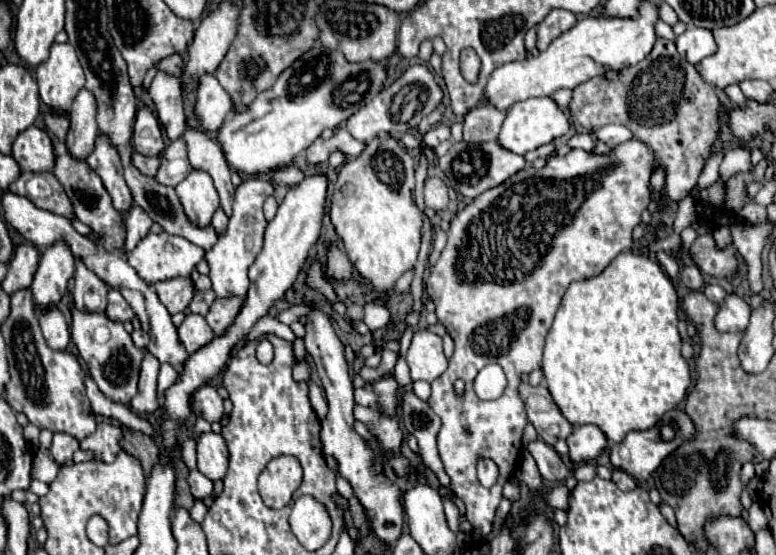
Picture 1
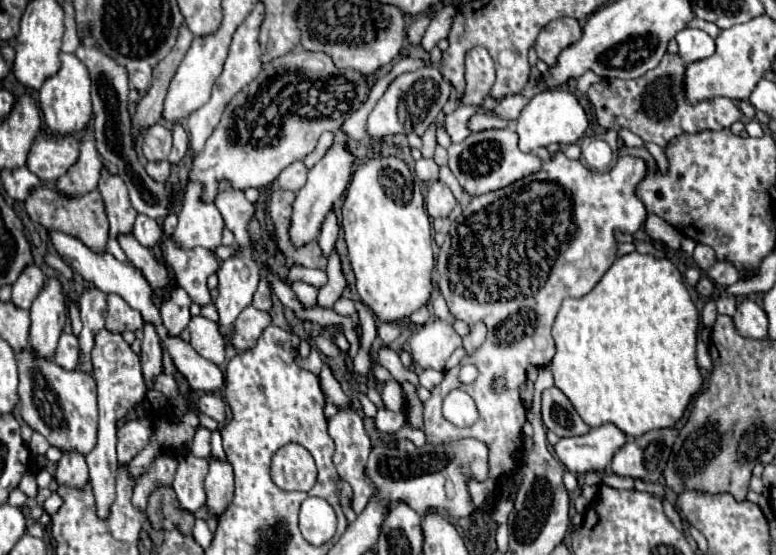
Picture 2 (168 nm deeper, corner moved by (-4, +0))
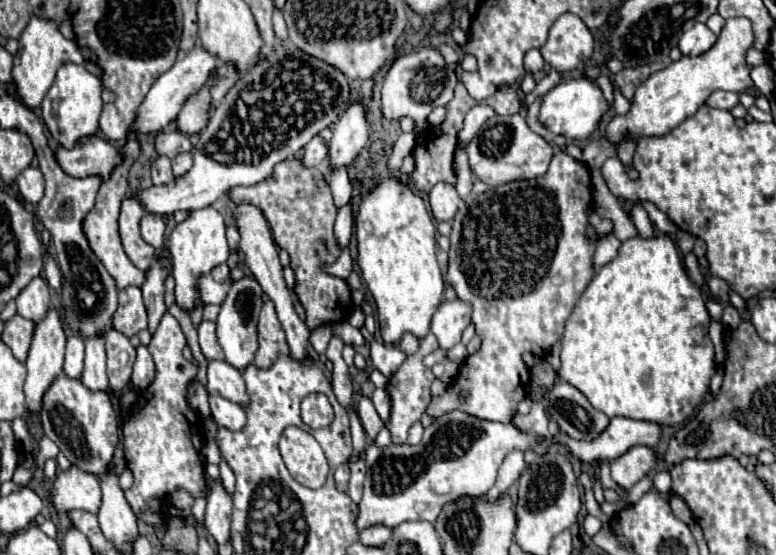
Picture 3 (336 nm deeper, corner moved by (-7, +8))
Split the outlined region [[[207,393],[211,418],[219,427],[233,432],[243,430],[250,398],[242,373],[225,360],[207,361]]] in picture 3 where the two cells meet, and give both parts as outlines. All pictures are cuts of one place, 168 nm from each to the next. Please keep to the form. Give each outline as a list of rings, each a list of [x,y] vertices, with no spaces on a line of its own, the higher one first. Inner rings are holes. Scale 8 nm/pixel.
[[[225,360],[207,361],[207,393],[231,400],[242,409],[250,402],[242,373]]]
[[[209,396],[209,407],[211,418],[214,418],[219,427],[236,432],[243,430],[247,423],[245,409],[222,396]]]

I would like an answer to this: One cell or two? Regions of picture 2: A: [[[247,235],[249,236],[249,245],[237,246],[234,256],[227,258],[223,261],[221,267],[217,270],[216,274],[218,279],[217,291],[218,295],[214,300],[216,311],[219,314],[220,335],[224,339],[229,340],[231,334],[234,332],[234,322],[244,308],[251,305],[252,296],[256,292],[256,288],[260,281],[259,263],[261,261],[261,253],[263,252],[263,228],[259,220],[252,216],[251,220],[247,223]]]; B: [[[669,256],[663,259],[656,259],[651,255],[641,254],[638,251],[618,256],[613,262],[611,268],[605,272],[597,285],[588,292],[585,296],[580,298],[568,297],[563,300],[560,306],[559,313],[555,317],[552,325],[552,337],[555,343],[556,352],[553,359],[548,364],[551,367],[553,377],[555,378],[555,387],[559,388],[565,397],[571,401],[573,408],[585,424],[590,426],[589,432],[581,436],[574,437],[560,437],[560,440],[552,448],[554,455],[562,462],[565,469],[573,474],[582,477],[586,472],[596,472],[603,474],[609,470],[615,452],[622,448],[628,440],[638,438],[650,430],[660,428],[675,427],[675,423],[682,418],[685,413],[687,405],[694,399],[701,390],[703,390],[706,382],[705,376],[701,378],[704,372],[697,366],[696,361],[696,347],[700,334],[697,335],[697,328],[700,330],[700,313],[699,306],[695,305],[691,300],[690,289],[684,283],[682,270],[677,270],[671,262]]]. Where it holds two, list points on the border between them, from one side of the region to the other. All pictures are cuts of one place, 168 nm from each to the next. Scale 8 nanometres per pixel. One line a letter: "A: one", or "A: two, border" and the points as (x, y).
A: one
B: two, border (590, 427), (609, 422), (616, 425), (630, 438)

